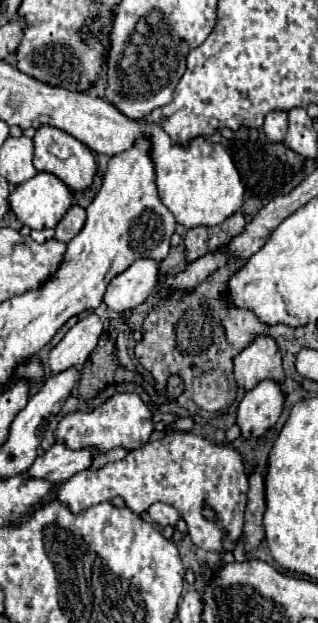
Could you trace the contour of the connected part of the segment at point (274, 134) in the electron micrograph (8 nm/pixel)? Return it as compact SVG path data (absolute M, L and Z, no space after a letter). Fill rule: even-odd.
M281 110L269 112L265 116L263 130L269 142L283 142L287 134L287 112L281 112Z

